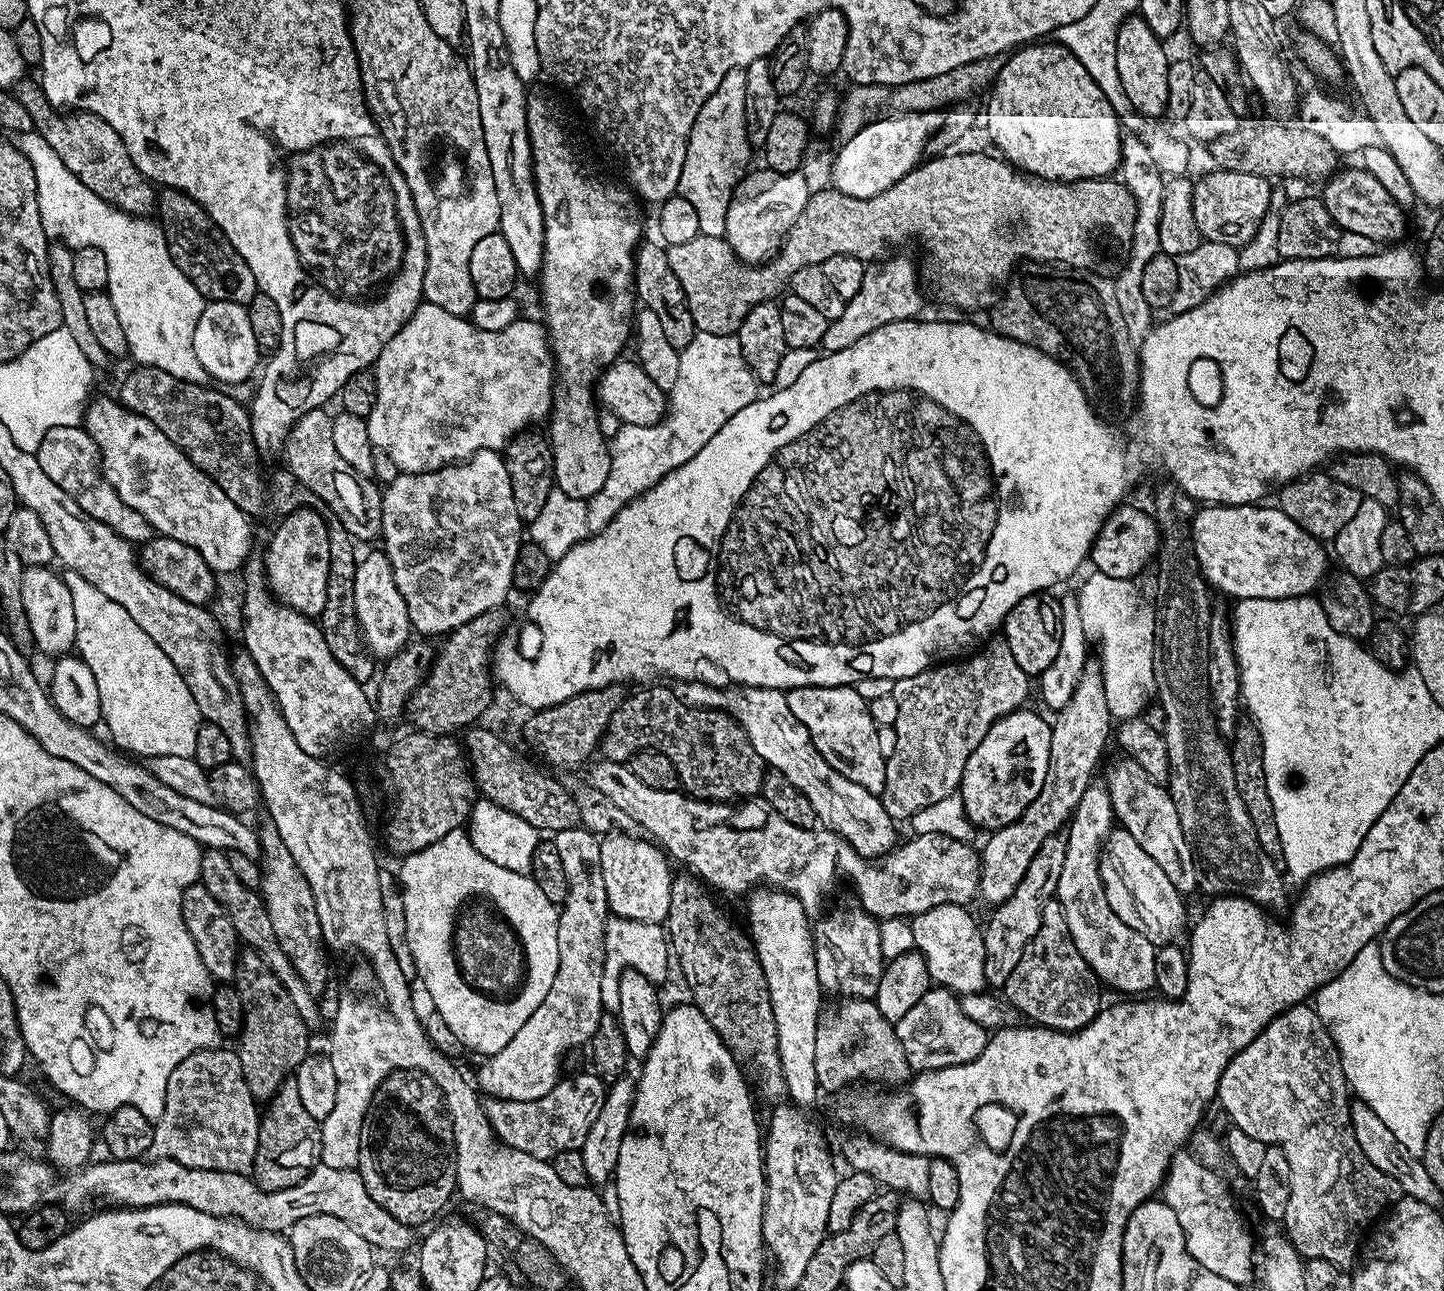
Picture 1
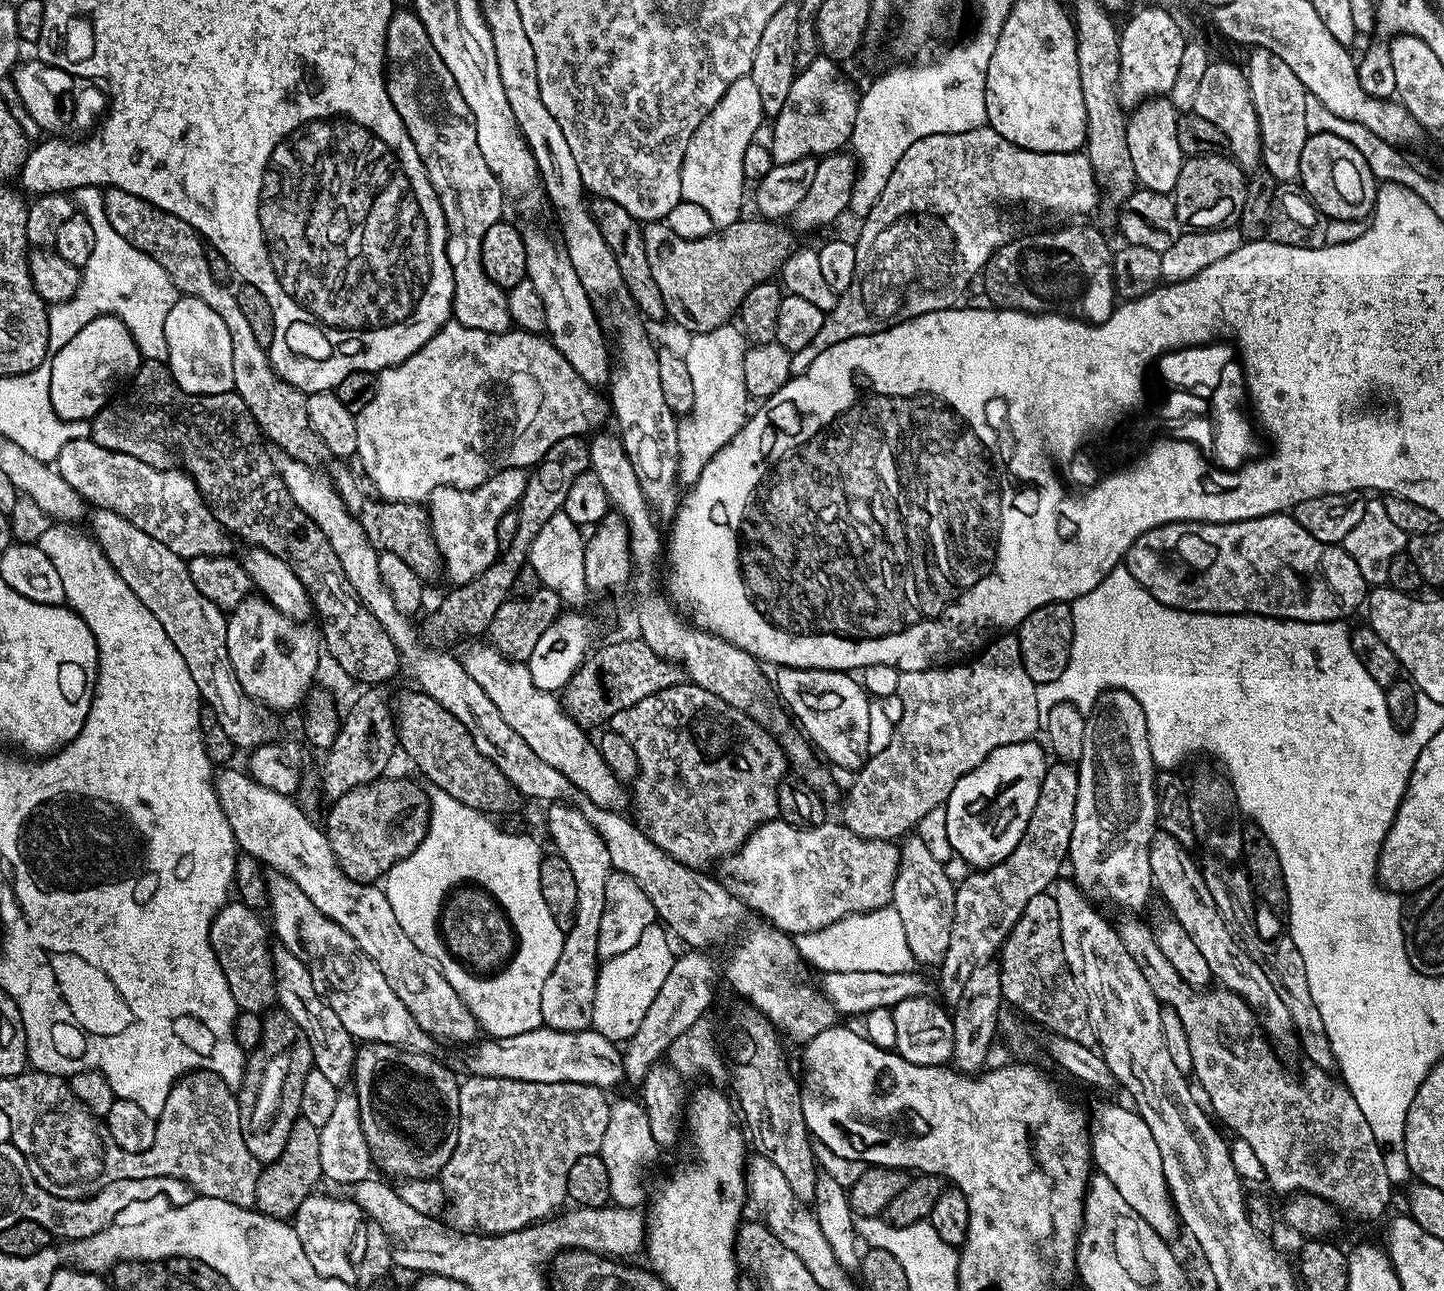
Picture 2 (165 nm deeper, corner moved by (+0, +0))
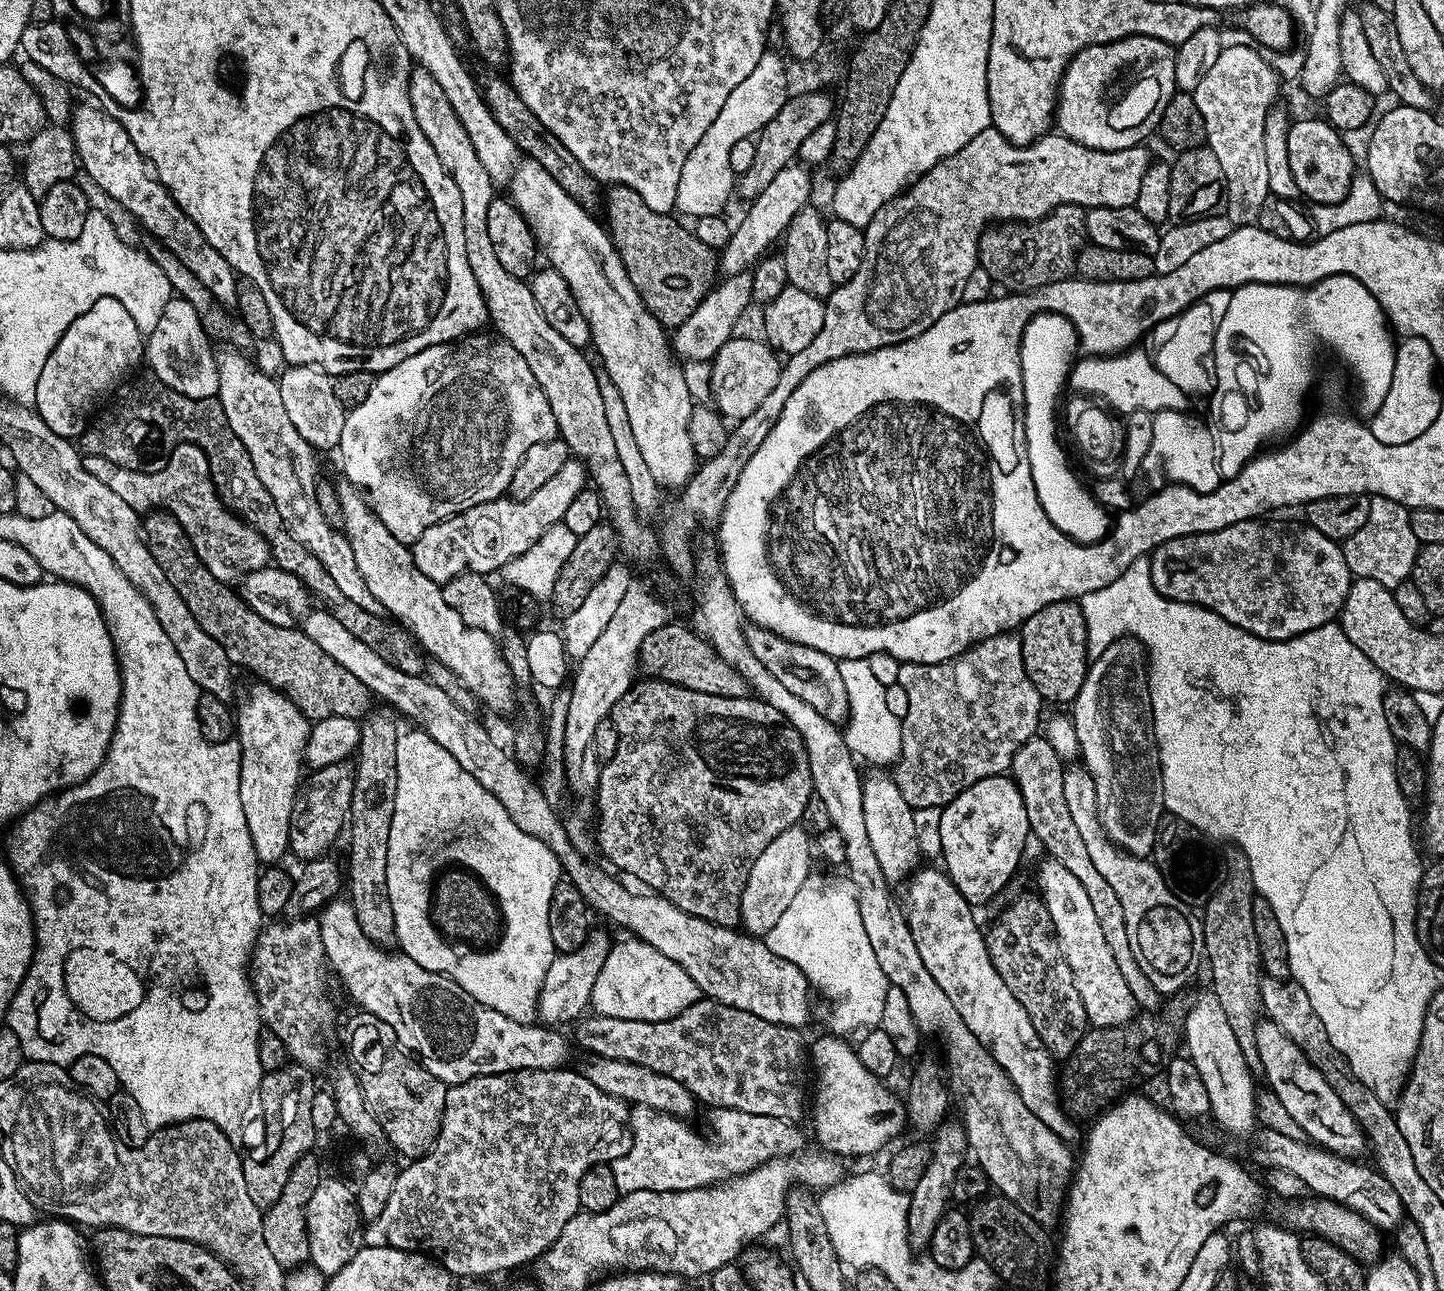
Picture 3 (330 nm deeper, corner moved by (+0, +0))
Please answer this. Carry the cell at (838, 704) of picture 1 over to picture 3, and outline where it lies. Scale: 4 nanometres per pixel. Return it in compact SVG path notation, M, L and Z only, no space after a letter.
M747 625L744 629L744 637L750 652L754 658L765 666L766 670L773 674L782 686L795 694L802 701L809 703L818 710L828 721L840 724L848 717L848 699L846 698L846 686L843 685L839 663L832 656L826 655L813 647L802 646L800 643L782 639L780 635L764 627Z

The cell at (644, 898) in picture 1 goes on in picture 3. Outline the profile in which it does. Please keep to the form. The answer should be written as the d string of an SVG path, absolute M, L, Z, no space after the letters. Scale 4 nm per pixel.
M593 931L588 941L580 949L564 955L558 954L553 960L546 978L542 982L538 1016L545 1025L571 1025L581 1019L589 1011L592 1002L594 982L598 982L598 970L606 962L606 954L610 947L610 939L604 932Z

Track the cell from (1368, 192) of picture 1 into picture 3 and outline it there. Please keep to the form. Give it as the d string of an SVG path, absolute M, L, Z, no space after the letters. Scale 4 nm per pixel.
M1296 118L1291 121L1286 138L1290 169L1304 200L1312 200L1313 205L1318 205L1336 204L1342 198L1346 198L1358 168L1352 161L1352 152L1344 145L1344 140L1345 137L1337 132L1327 119L1298 120Z

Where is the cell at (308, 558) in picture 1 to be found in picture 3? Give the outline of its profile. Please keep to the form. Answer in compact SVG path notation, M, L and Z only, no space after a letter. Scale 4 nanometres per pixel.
M263 682L254 683L252 689L248 692L248 697L240 704L240 712L235 713L234 716L234 736L240 746L240 777L238 778L238 798L242 798L242 814L246 814L246 826L250 830L250 842L252 848L256 851L256 859L261 865L272 866L286 856L288 852L288 831L290 830L290 818L292 817L292 807L296 801L296 793L302 787L302 779L300 780L300 764L302 768L302 757L306 752L306 745L308 743L308 734L310 731L310 721L307 716L302 714L302 710L297 704L292 701L289 696L279 692L276 688L272 688L269 684Z

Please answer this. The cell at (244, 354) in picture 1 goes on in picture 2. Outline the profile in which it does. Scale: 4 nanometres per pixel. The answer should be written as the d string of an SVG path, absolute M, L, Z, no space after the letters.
M181 295L166 314L167 365L182 390L192 395L212 395L234 389L234 350L226 322L193 296Z

